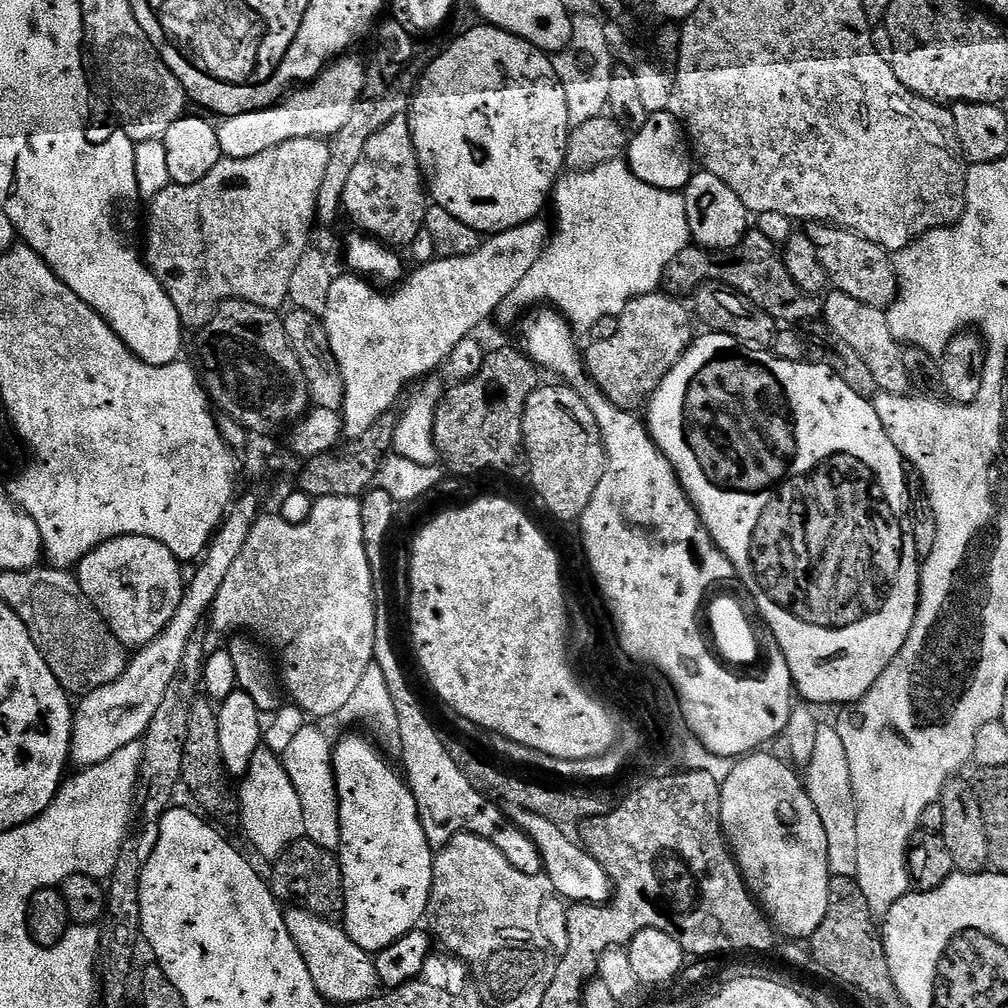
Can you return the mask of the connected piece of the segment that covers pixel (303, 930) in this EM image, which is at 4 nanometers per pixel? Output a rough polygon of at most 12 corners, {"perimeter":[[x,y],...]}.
{"perimeter":[[284,912],[329,1005],[377,995],[375,959],[339,923]]}

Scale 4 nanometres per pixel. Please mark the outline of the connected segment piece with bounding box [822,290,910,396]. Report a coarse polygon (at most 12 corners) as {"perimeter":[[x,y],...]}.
{"perimeter":[[832,290],[822,320],[874,374],[879,391],[909,391],[905,349],[885,309]]}

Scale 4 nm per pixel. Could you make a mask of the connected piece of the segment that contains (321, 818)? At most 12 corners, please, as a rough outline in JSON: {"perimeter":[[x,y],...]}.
{"perimeter":[[305,724],[280,753],[305,839],[341,844],[331,739]]}

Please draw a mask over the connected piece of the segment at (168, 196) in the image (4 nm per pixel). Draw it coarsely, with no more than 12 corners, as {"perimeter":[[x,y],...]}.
{"perimeter":[[327,139],[221,158],[148,207],[180,323],[273,310],[310,247]]}

